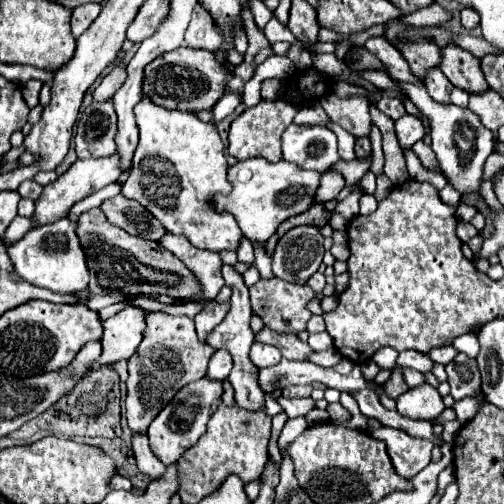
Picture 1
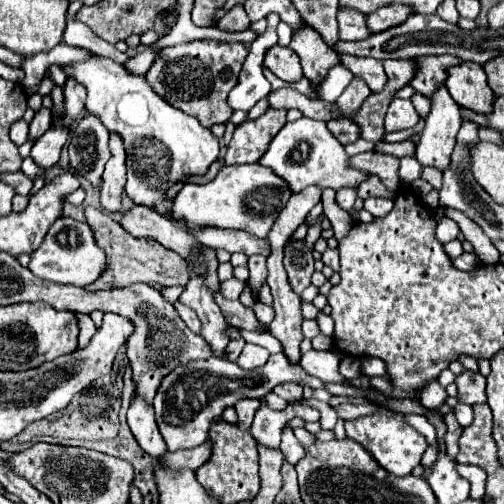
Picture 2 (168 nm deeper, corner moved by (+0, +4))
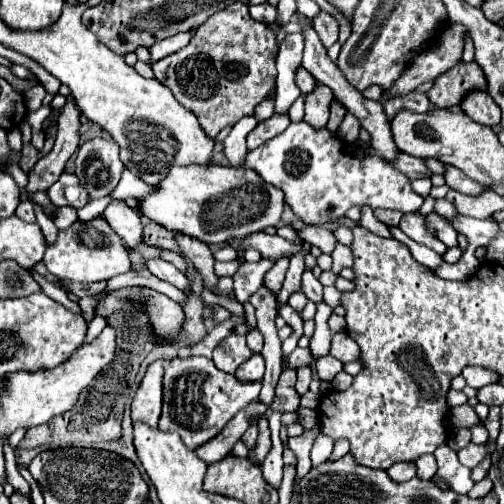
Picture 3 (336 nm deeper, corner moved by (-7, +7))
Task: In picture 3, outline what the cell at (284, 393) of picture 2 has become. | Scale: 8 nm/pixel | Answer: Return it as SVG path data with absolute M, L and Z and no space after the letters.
M285 369L279 377L277 389L275 389L275 405L271 409L283 409L283 411L295 411L299 409L301 395L295 389L295 369Z

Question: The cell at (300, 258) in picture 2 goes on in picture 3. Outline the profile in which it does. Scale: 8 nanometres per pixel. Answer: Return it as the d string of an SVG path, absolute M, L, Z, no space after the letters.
M305 269L305 271L303 271L301 291L303 291L303 293L305 293L305 297L307 297L307 299L311 299L313 303L323 301L323 287L321 287L321 283L317 281L317 277L313 275L313 271L311 271L311 269Z

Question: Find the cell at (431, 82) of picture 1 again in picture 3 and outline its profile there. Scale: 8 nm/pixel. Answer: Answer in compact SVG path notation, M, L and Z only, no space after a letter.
M445 165L445 181L451 189L459 191L459 193L467 193L467 195L481 195L485 189L483 185L479 185L477 181L471 181L461 169L453 167L453 165Z

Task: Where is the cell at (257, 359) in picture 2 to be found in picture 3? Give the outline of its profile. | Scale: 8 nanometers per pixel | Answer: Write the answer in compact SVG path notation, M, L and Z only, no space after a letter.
M255 353L251 359L247 359L243 365L239 365L239 369L235 371L235 375L243 381L257 381L261 379L265 373L265 359L261 353Z

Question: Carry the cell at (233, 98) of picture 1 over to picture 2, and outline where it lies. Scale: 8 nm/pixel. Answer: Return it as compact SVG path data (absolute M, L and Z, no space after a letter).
M266 28L250 46L250 54L242 66L238 86L230 92L228 105L234 111L249 111L259 100L268 96L270 82L262 74L264 52L276 44L276 28Z

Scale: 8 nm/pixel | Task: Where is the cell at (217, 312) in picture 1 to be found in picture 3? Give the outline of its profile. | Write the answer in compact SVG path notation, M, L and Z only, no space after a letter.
M261 259L259 263L243 263L239 267L239 271L233 275L235 279L235 295L241 303L247 301L247 297L251 297L255 293L255 289L259 289L259 285L263 283L263 277L265 273L271 269L275 261L267 261L267 259Z

